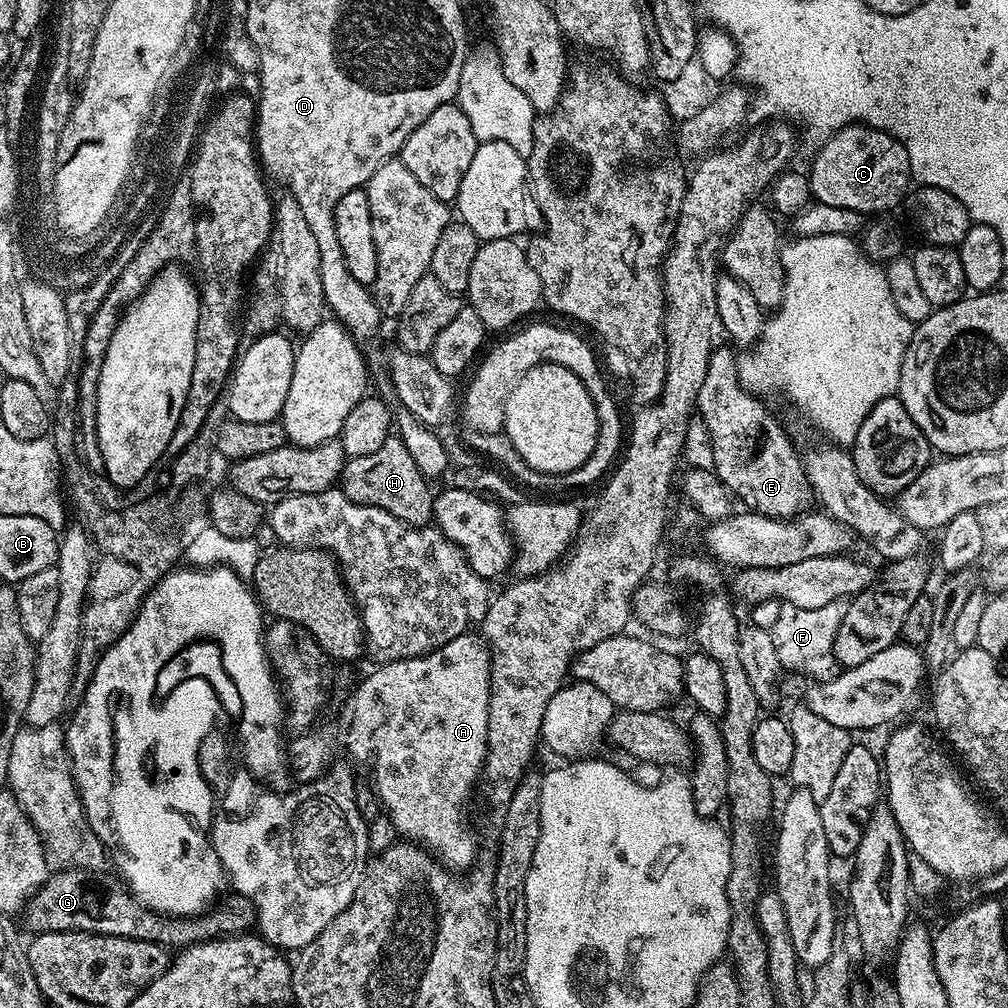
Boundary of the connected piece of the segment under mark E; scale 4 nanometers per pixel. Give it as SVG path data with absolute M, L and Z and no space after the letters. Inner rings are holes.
M728 348L713 350L706 366L706 380L696 399L698 416L704 419L704 428L712 443L711 467L747 511L777 518L799 516L814 504L801 453L796 452L783 426L768 413L767 406L760 401L763 399L740 387L737 359Z

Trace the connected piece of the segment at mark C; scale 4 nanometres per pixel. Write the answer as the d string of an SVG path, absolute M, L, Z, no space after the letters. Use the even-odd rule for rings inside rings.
M857 122L838 130L817 148L820 149L812 160L812 169L806 172L808 190L815 203L861 214L888 214L884 212L905 203L910 192L908 183L914 180L912 167L902 142L890 134Z

